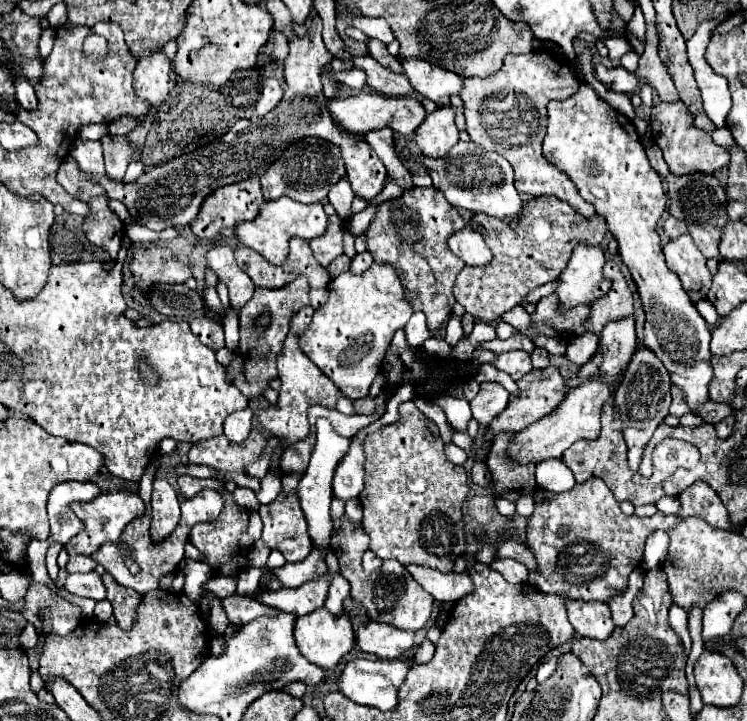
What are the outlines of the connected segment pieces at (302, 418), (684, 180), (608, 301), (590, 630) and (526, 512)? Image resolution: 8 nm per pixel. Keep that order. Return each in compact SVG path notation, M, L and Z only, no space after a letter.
M306 306L306 308L298 310L294 318L290 318L290 332L284 340L284 346L282 346L282 350L278 354L278 362L276 362L278 378L282 380L282 388L278 392L278 404L276 404L276 408L262 410L260 416L258 416L260 428L272 432L274 436L286 438L286 446L308 436L310 424L308 424L308 418L306 418L306 410L312 404L336 408L336 400L342 396L342 392L336 388L336 384L332 384L332 380L326 374L322 374L322 370L298 346L298 338L308 328L312 314L314 314L314 308Z
M656 162L654 170L664 176L666 184L668 184L668 200L670 200L670 214L678 220L684 220L688 226L690 236L694 238L696 246L700 248L700 252L706 258L714 258L716 262L720 262L720 254L718 254L718 242L722 236L722 228L726 226L728 212L726 212L726 190L720 190L720 180L714 174L690 174L690 176L674 176L668 166L664 162Z
M608 260L604 266L604 276L612 280L612 288L602 300L594 300L590 318L586 320L586 330L600 334L604 324L610 320L618 320L624 316L630 316L634 312L634 298L628 282L624 280L618 264L614 260Z
M566 600L568 620L580 636L606 640L610 632L616 628L612 622L612 612L602 602L582 602L582 600Z
M533 494L521 496L516 502L516 513L529 518L534 511L534 497Z

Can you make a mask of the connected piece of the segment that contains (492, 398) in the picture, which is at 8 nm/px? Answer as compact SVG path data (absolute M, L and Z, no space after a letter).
M484 382L480 386L480 392L476 394L476 398L470 400L472 416L478 420L480 426L484 426L484 428L490 426L490 422L494 420L494 416L498 416L506 408L508 396L510 394L500 384Z

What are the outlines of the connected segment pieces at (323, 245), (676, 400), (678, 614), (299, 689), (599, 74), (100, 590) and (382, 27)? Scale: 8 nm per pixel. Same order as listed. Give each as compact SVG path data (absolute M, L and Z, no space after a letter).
M334 214L334 216L330 216L326 234L310 240L310 248L316 256L316 260L324 268L328 268L330 262L342 254L342 232L344 232L344 220L338 214Z
M672 386L672 404L670 404L670 414L672 416L684 416L688 412L688 406L686 406L686 402L684 402L684 396L682 396L682 392L676 388L676 386Z
M671 606L668 614L668 621L671 628L681 639L684 651L688 656L692 647L692 639L689 633L688 615L686 611L679 606Z
M298 680L298 682L290 682L290 684L286 684L286 688L282 688L286 694L290 694L290 696L296 696L296 698L302 698L304 694L306 694L306 690L308 690L308 684L304 682L304 680Z
M602 64L596 66L596 78L604 84L608 84L614 92L624 92L624 94L634 94L640 92L640 80L636 78L634 72L628 72L626 68L606 68Z
M90 572L90 574L68 574L64 588L76 596L82 598L94 598L94 600L104 600L106 598L106 588L102 584L100 574Z
M356 16L350 20L350 26L362 30L366 36L382 40L384 44L390 44L394 40L394 32L390 32L390 24L386 24L386 20L382 20L382 18Z

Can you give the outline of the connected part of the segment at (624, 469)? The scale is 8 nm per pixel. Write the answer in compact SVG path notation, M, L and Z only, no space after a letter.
M612 400L606 402L604 410L602 410L602 434L596 440L580 440L562 454L562 460L566 462L566 466L574 472L576 482L586 482L594 476L602 478L606 482L606 486L614 492L614 496L622 502L622 500L630 500L634 506L640 504L656 504L662 496L662 480L646 480L640 474L632 472L628 468L626 462L626 442L622 436L622 420L620 416L616 416L614 408L612 408Z

